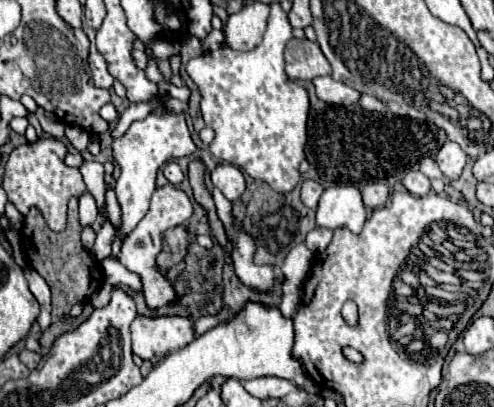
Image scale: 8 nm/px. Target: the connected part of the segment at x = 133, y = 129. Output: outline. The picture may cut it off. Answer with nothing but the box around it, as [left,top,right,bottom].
[114,99,196,241]

